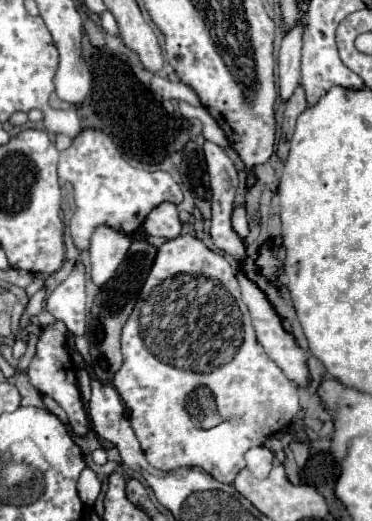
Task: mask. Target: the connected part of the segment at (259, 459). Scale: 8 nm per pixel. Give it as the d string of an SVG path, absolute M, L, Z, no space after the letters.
M252 447L246 453L246 467L258 479L268 477L268 473L272 471L272 465L274 465L274 453L266 447Z

